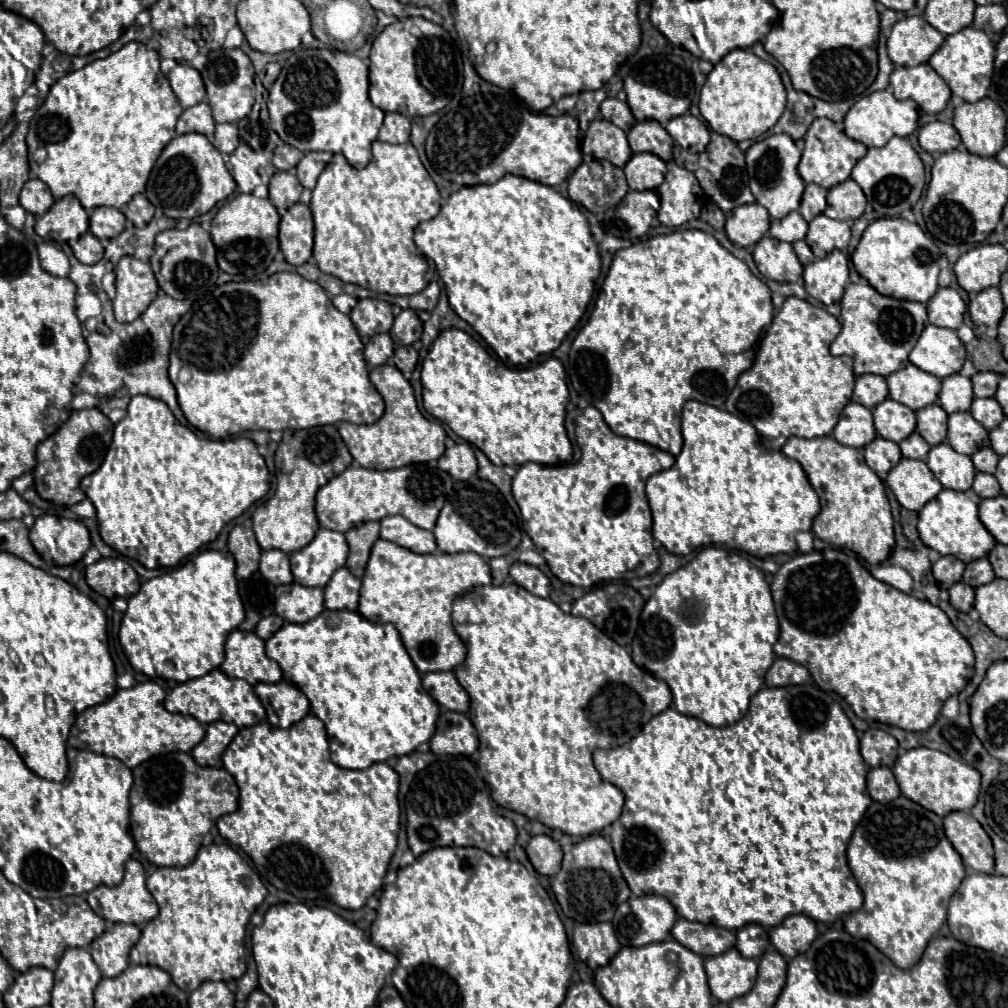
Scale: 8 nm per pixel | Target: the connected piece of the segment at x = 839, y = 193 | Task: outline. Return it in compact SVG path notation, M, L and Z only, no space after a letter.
M848 179L828 191L828 207L824 211L826 217L838 221L856 221L866 209L866 197L856 181Z

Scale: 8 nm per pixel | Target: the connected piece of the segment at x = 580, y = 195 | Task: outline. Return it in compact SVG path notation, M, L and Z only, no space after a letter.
M607 160L582 163L568 179L570 199L590 213L604 213L628 193L628 183L622 168Z

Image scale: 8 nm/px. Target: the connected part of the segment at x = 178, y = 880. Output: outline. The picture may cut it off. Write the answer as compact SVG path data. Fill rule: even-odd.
M216 843L202 847L194 863L182 869L156 869L146 885L160 907L160 915L142 929L140 941L130 951L132 963L164 969L186 993L204 981L232 981L246 973L246 925L268 891L260 875L234 849Z

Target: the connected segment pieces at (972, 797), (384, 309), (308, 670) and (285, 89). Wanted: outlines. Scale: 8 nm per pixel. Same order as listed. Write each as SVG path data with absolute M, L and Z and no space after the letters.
M926 747L910 749L898 757L894 765L894 773L904 797L916 801L918 805L924 805L924 809L934 811L940 817L952 811L968 811L978 801L982 775L972 765L958 761L942 751L934 751Z
M360 299L350 313L350 319L362 337L372 337L376 333L388 333L394 315L390 303L382 299Z
M324 609L308 623L284 623L282 629L266 641L266 653L280 665L284 679L308 697L312 713L326 725L332 761L344 769L366 769L372 763L408 755L420 743L430 741L436 731L440 705L424 693L420 673L392 623L372 623L356 611Z
M330 49L294 51L270 89L268 111L270 125L284 143L302 153L342 153L356 169L370 163L370 145L376 141L384 119L384 111L368 99L366 63L356 55Z

